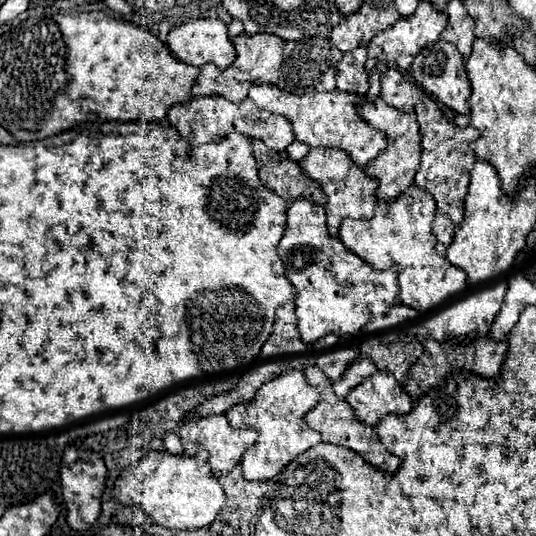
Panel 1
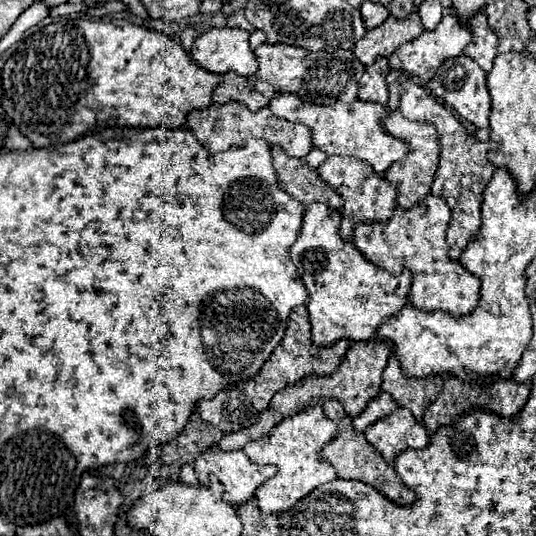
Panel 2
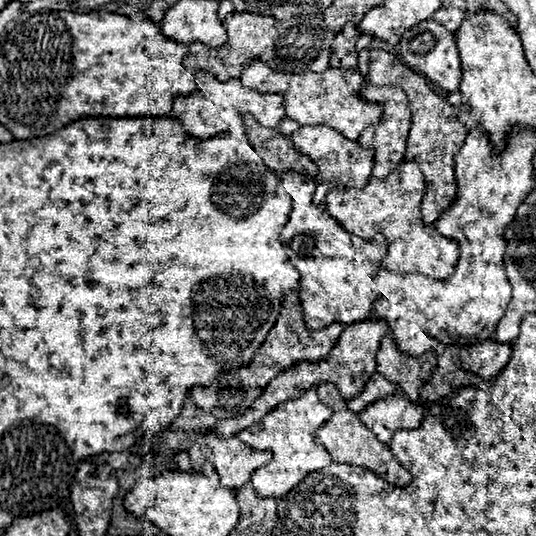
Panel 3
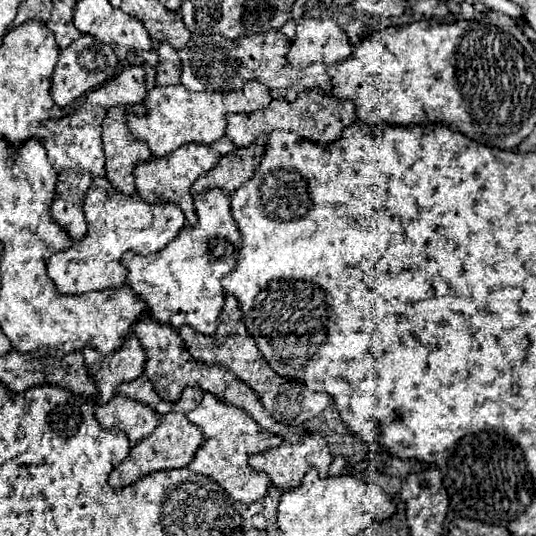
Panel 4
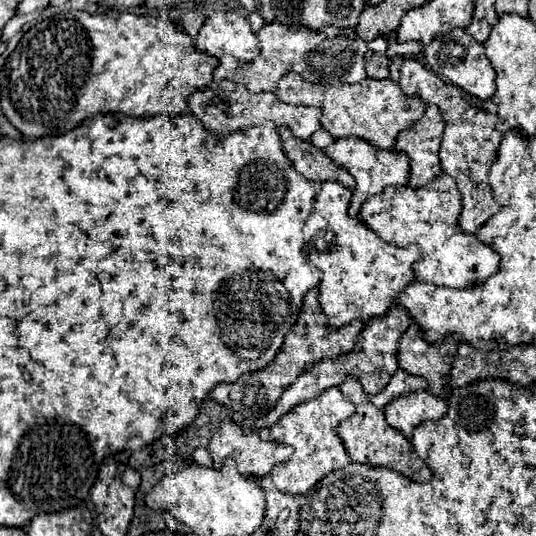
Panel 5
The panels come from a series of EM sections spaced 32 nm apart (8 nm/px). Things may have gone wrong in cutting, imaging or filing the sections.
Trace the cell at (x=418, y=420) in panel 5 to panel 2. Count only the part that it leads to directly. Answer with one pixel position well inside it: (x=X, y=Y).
(x=391, y=437)

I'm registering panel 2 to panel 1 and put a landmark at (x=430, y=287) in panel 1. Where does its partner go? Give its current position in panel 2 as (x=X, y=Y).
(x=441, y=293)

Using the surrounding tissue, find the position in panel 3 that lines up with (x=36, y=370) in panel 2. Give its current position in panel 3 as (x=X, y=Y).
(x=28, y=365)

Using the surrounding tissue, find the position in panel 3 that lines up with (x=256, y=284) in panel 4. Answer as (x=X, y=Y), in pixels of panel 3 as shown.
(x=266, y=277)

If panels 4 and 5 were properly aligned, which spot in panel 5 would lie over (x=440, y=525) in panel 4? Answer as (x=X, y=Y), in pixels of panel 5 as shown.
(x=100, y=518)

